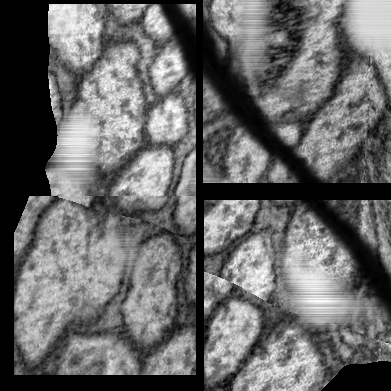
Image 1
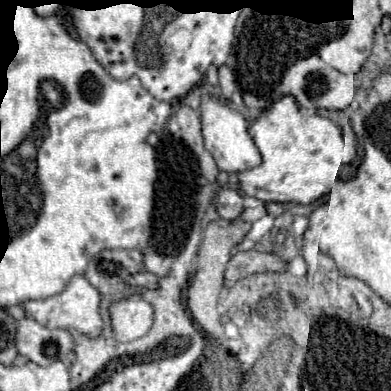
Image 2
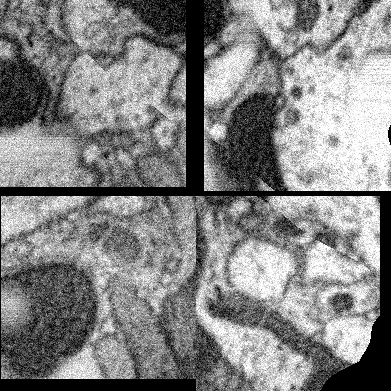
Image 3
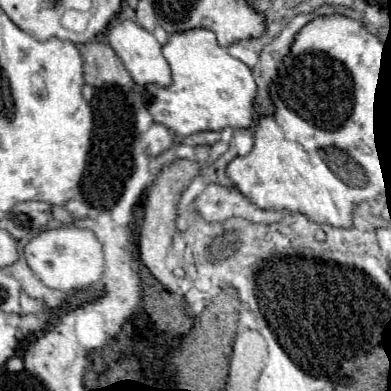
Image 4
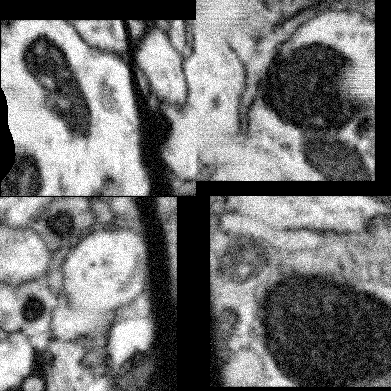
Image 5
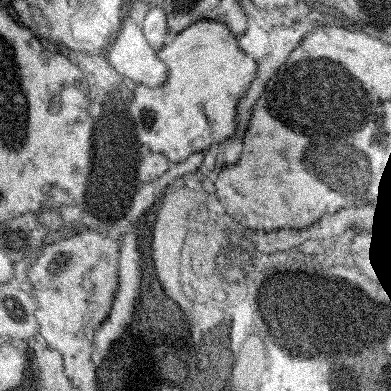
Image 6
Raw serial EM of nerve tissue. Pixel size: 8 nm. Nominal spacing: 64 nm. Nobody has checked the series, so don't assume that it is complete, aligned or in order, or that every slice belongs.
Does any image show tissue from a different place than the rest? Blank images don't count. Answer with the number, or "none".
1

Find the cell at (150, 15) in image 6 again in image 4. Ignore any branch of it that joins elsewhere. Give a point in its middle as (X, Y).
(145, 14)

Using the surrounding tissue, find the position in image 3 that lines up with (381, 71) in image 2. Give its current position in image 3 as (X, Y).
(23, 38)

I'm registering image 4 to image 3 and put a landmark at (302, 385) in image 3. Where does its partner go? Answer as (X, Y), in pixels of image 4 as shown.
(43, 376)

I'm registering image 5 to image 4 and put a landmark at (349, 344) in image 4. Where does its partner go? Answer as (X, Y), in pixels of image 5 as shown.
(358, 370)

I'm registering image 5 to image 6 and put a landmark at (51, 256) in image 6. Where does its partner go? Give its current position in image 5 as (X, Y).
(83, 241)

